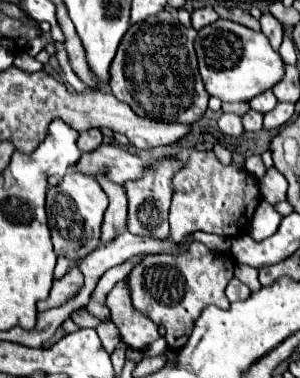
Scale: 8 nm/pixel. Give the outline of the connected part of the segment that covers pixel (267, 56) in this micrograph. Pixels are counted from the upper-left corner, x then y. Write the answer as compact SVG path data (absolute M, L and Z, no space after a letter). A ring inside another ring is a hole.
M217 20L197 32L195 52L205 90L221 102L249 102L273 88L283 76L283 60L263 32L253 32L231 20Z

